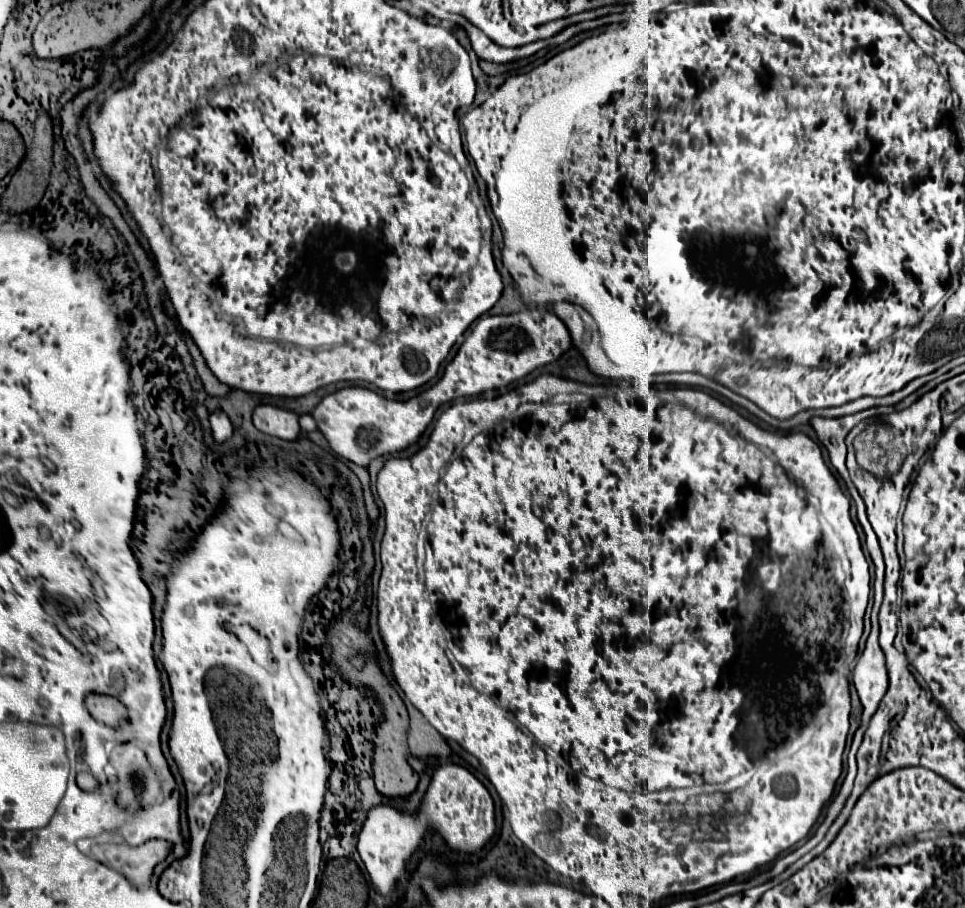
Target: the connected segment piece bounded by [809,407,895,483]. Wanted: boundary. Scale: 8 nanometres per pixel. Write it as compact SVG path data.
M871 407L867 411L859 411L855 415L845 415L839 419L823 419L823 417L813 417L809 423L813 425L813 429L817 431L819 441L827 447L829 451L829 459L831 465L839 471L839 475L849 483L849 473L845 467L845 455L847 455L847 447L845 447L845 435L851 431L853 425L857 425L859 421L867 419L867 417L875 417L875 415L883 415L883 413L891 413L895 411L895 407Z

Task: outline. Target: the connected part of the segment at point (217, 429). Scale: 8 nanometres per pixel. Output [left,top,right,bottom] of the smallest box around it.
[209,409,233,445]

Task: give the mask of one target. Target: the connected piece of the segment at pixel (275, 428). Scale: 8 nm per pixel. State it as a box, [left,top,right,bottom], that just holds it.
[253,405,299,441]

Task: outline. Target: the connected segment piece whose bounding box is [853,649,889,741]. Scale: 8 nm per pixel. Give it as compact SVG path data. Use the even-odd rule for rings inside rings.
M865 649L853 669L853 683L857 695L863 705L863 717L858 730L855 732L855 741L865 733L871 715L877 711L879 701L887 691L887 669L885 669L885 655L881 649Z

